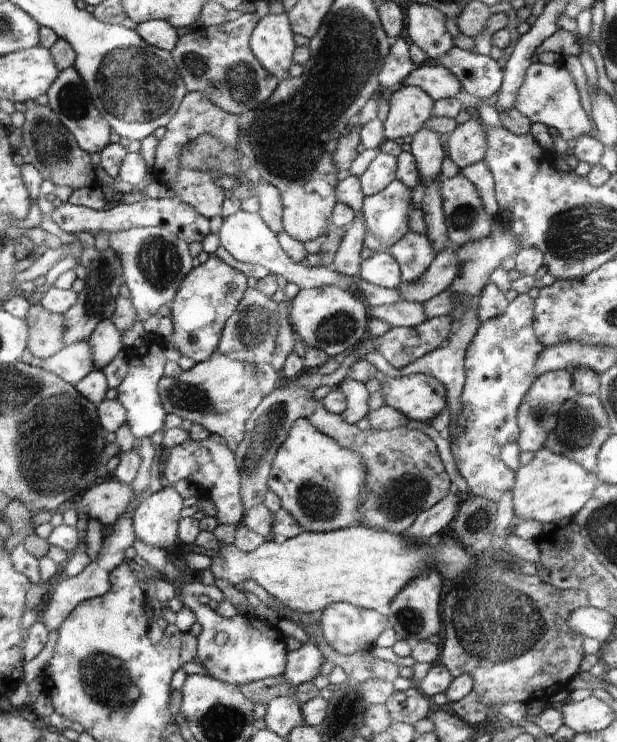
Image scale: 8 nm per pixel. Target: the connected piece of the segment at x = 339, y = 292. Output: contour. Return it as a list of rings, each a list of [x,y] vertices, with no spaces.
[[[327,287],[300,289],[291,300],[290,319],[292,327],[305,346],[319,348],[329,358],[338,359],[338,354],[345,354],[350,346],[356,346],[366,338],[368,314],[362,300],[352,296],[349,290]]]

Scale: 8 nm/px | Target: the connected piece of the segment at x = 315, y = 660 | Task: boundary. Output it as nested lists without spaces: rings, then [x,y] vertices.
[[[314,637],[304,643],[298,650],[288,655],[287,671],[283,672],[284,678],[292,684],[299,685],[310,682],[320,675],[320,667],[323,663],[323,655],[316,646]]]

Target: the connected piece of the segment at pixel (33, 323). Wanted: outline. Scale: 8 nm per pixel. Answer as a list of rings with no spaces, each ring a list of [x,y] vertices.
[[[40,303],[31,306],[27,321],[31,328],[28,350],[36,362],[48,360],[66,347],[66,315],[50,312]]]

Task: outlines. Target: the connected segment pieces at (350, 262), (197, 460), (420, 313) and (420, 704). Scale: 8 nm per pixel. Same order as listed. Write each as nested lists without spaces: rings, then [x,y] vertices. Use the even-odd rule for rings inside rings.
[[[362,211],[356,214],[356,218],[345,229],[344,238],[340,241],[336,251],[332,268],[342,275],[358,277],[362,258],[360,252],[364,248],[364,236],[366,236],[366,224]]]
[[[211,434],[206,440],[186,440],[170,450],[164,471],[170,487],[180,480],[195,484],[202,495],[206,495],[216,508],[215,517],[222,524],[241,523],[245,509],[242,501],[242,475],[235,459],[235,453],[224,440],[224,437]]]
[[[398,300],[388,306],[373,307],[372,316],[384,320],[390,328],[418,326],[426,320],[422,304],[406,302],[406,300]]]
[[[416,686],[392,692],[392,696],[386,700],[385,706],[394,722],[404,722],[411,725],[422,718],[427,718],[434,708],[432,699]]]

